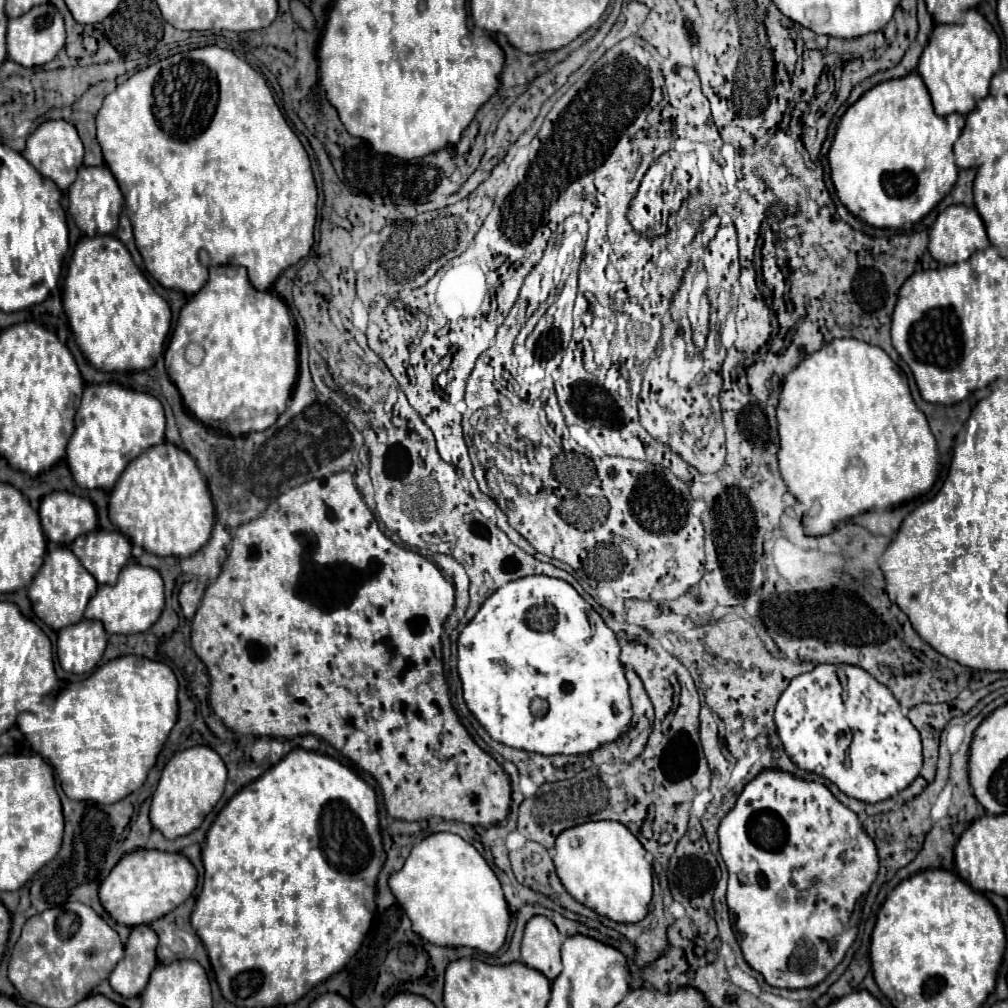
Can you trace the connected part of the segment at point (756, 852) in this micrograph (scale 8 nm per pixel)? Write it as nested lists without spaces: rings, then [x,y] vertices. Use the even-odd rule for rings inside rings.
[[[763,771],[763,773],[759,773],[759,777],[755,777],[755,781],[749,781],[745,785],[735,809],[731,809],[731,813],[727,813],[727,817],[723,817],[723,821],[719,825],[719,847],[721,847],[721,855],[723,855],[723,861],[729,871],[727,905],[729,905],[731,917],[733,917],[733,925],[737,929],[735,937],[739,941],[745,961],[751,965],[751,969],[755,969],[757,973],[763,975],[767,985],[777,987],[777,989],[809,989],[809,987],[819,985],[843,961],[847,949],[853,945],[853,941],[857,937],[857,927],[853,921],[855,903],[869,893],[869,889],[877,877],[877,871],[879,871],[879,857],[875,857],[875,843],[871,841],[871,837],[867,837],[867,833],[863,833],[859,817],[851,809],[841,805],[831,795],[831,791],[821,783],[815,783],[815,781],[807,783],[803,779],[795,779],[789,773]]]

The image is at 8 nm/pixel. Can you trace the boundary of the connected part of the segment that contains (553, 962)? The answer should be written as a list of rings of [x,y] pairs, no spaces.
[[[533,917],[523,935],[521,959],[527,967],[543,973],[549,981],[555,981],[561,973],[561,935],[547,917]]]

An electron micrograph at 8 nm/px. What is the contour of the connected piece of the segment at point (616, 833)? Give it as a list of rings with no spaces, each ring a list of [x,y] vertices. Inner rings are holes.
[[[589,821],[563,831],[555,841],[553,863],[565,891],[591,911],[615,923],[639,923],[645,919],[653,895],[653,867],[647,851],[625,825]]]

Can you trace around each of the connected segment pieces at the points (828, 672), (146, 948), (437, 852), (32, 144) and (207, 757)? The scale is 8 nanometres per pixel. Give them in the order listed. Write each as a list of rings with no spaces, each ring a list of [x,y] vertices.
[[[817,665],[813,671],[795,677],[779,697],[775,707],[775,725],[785,753],[799,769],[825,777],[857,801],[885,801],[907,789],[919,777],[923,761],[919,731],[911,725],[911,721],[907,721],[893,693],[859,667]]]
[[[139,925],[131,929],[129,941],[125,945],[125,957],[113,969],[109,983],[115,993],[123,997],[139,997],[145,989],[151,971],[157,965],[155,957],[157,937],[149,925]]]
[[[433,833],[415,845],[401,871],[389,877],[389,889],[405,915],[411,919],[411,929],[425,941],[439,947],[471,947],[485,953],[497,953],[509,929],[509,907],[503,897],[501,883],[481,853],[459,835]]]
[[[45,121],[29,135],[23,157],[39,171],[41,177],[51,179],[61,191],[67,191],[77,177],[77,169],[83,165],[83,143],[77,129],[67,121]]]
[[[199,745],[175,753],[171,761],[165,765],[157,791],[153,793],[151,803],[153,827],[159,829],[167,839],[177,839],[193,833],[219,803],[225,791],[225,783],[227,783],[227,767],[211,747]]]

